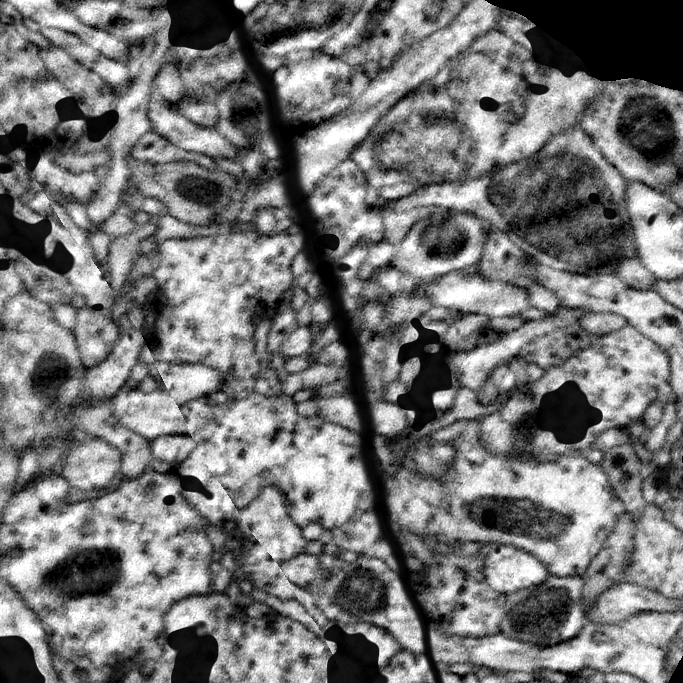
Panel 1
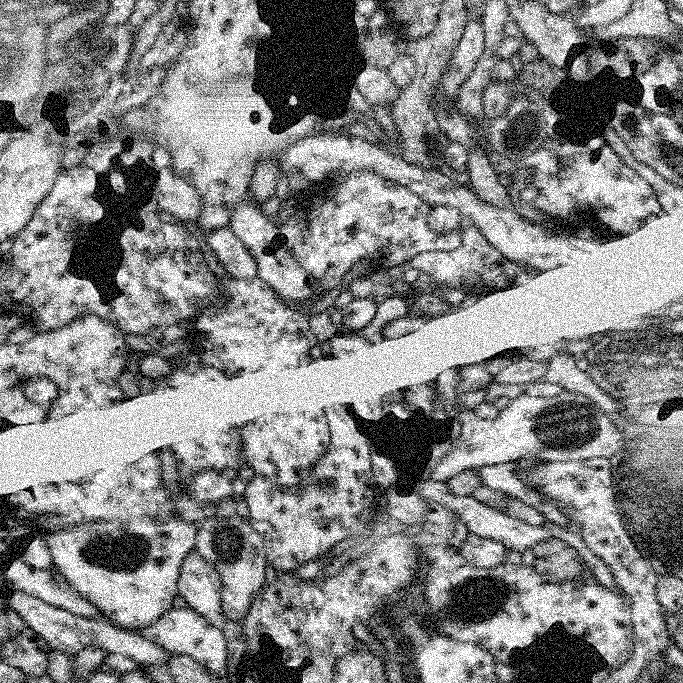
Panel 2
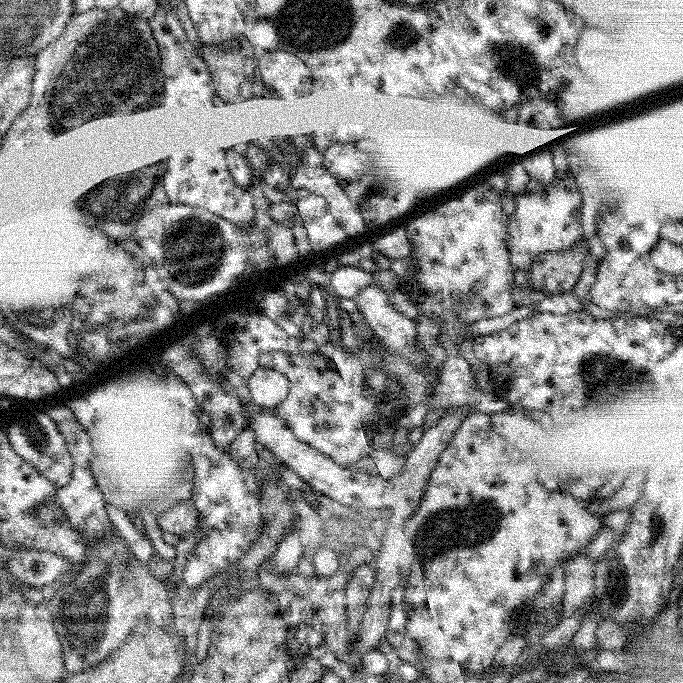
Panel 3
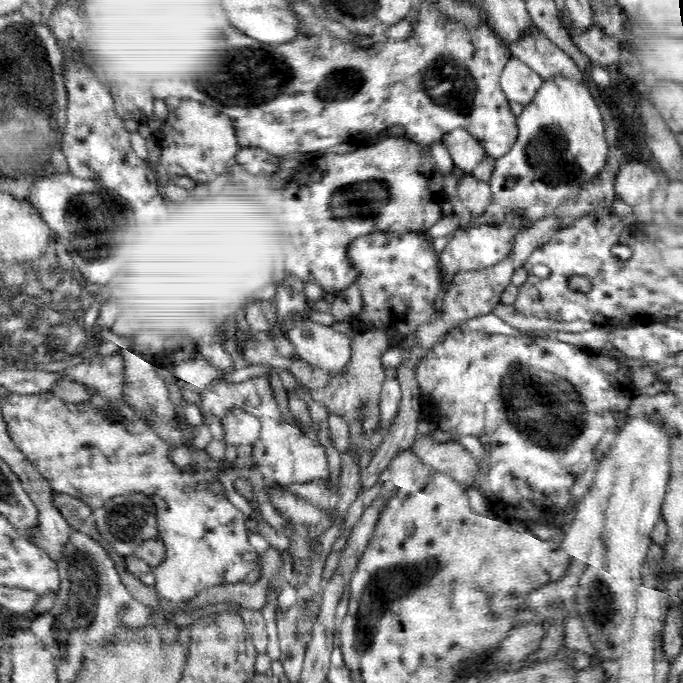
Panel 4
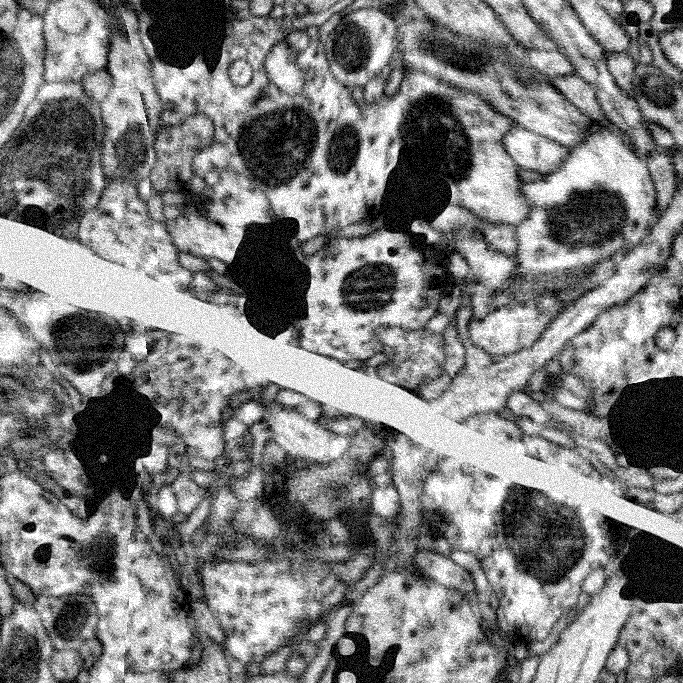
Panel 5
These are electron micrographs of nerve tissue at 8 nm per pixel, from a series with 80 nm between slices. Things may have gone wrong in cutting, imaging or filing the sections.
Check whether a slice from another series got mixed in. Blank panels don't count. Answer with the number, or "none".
none

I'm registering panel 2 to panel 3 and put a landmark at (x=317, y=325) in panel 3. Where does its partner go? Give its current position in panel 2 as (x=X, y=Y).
(x=396, y=286)

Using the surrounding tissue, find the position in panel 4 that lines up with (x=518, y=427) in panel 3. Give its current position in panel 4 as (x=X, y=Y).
(x=447, y=456)

